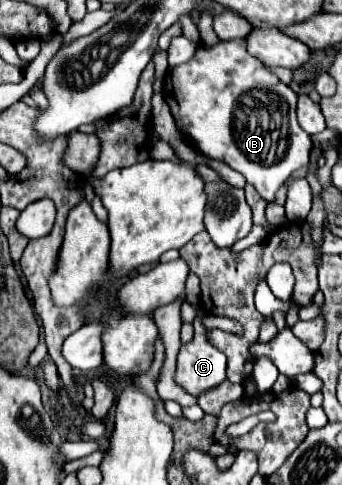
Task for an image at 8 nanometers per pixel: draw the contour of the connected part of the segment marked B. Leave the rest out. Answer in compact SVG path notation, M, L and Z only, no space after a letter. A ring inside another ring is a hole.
M247 39L219 41L211 47L201 43L191 61L173 67L167 73L167 81L171 83L173 93L173 99L167 101L171 103L177 127L181 127L179 131L183 131L183 135L201 153L213 159L221 159L231 169L239 171L265 201L273 201L277 189L285 183L285 179L295 169L309 163L311 137L297 123L297 93L285 83L281 83L277 75L271 73L261 61L247 53Z

